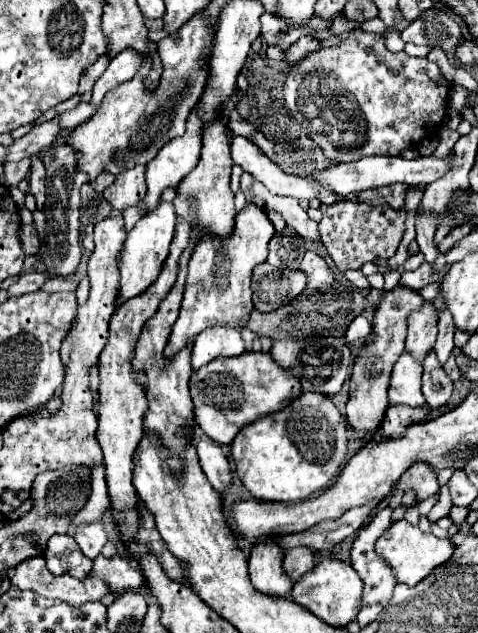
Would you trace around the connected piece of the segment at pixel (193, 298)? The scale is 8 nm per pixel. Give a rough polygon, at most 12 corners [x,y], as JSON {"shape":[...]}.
{"shape":[[248,203],[188,263],[166,359],[208,327],[242,329],[276,229]]}

